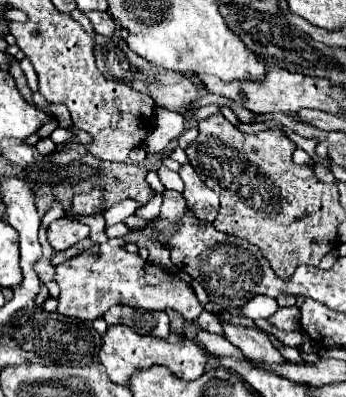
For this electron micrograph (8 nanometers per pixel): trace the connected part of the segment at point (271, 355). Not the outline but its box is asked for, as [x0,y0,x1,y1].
[220,317,286,363]

